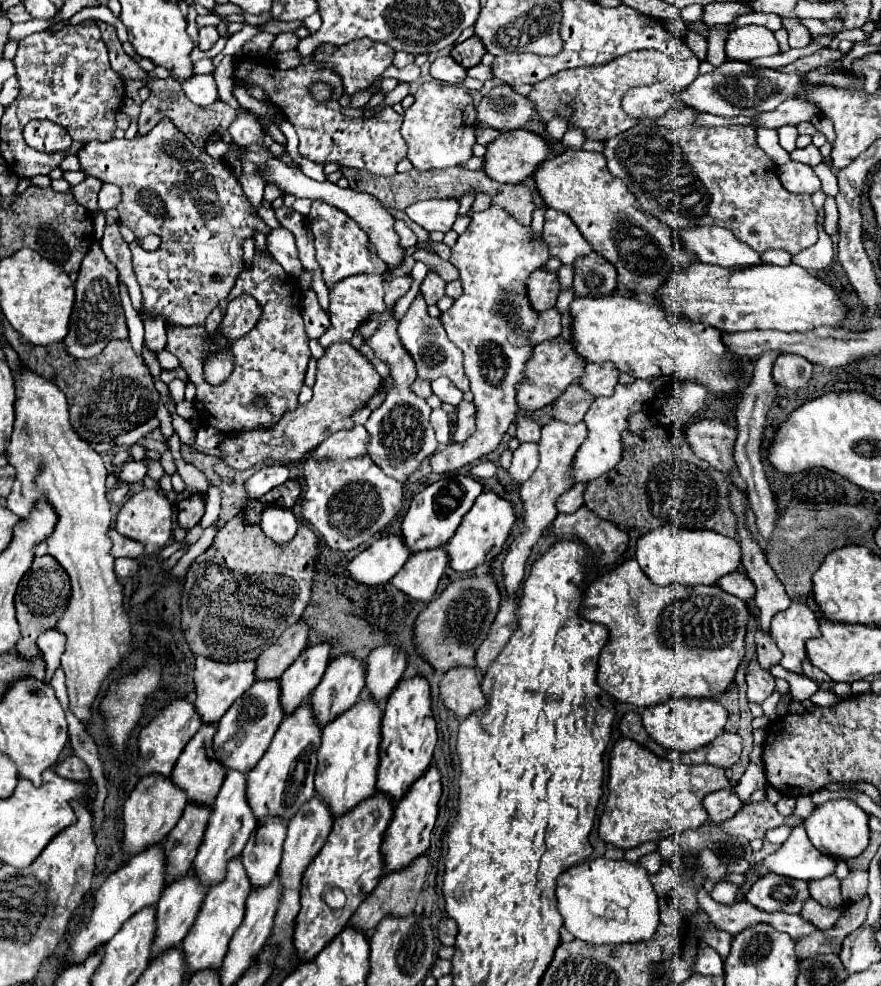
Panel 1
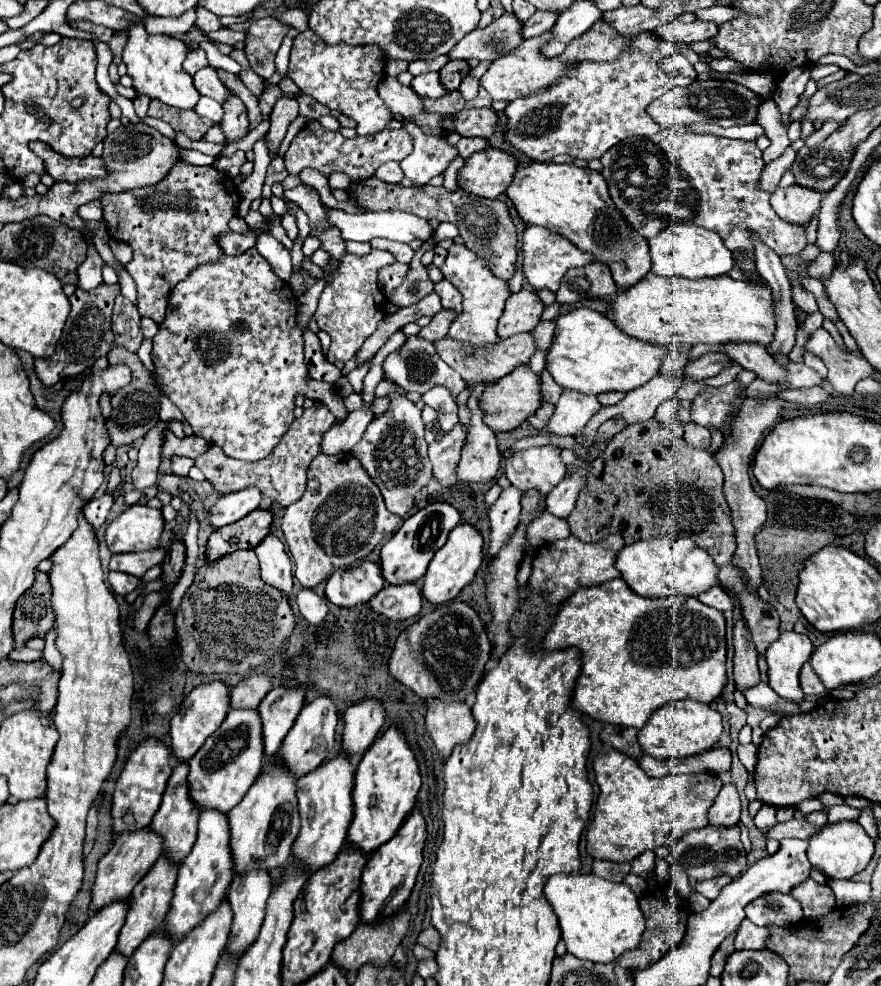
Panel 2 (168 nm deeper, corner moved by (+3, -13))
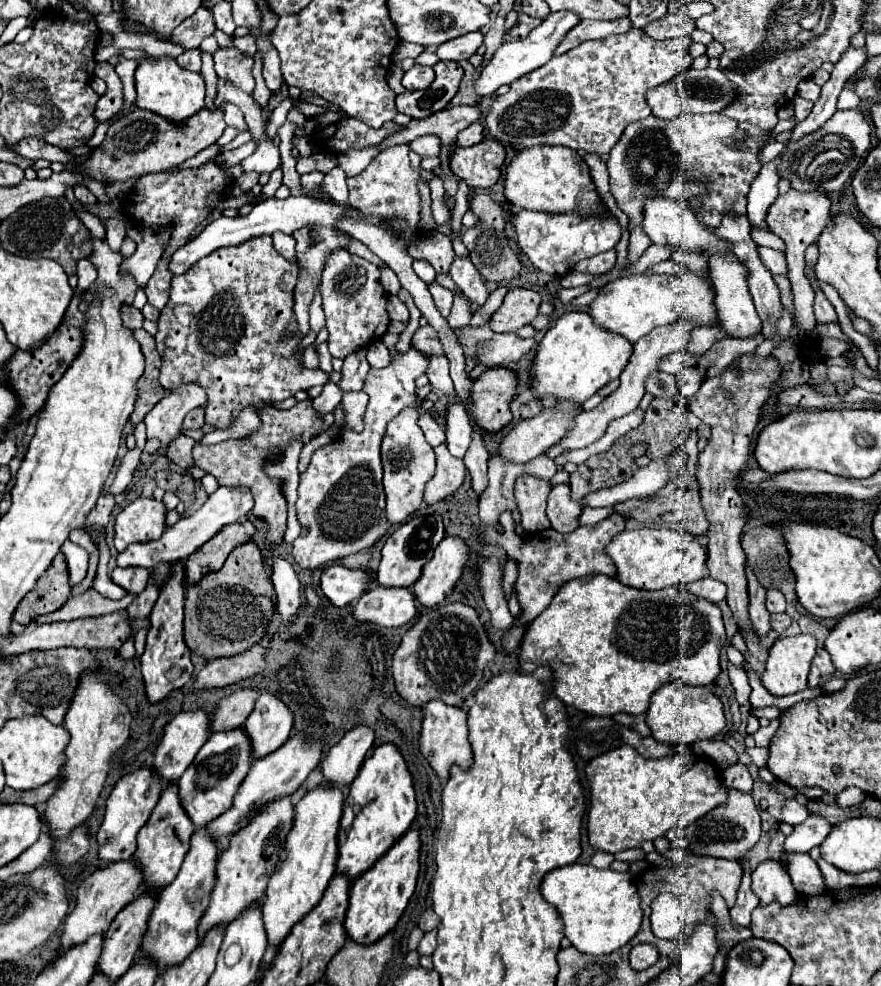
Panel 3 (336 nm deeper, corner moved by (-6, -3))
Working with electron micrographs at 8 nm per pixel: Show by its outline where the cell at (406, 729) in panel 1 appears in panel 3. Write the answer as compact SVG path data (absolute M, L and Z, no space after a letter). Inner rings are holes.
M394 744L378 746L362 764L356 780L350 784L350 792L344 802L342 822L338 830L338 868L336 874L350 874L356 880L370 870L378 858L382 858L392 844L400 840L414 822L416 794L412 788L412 776L406 762Z

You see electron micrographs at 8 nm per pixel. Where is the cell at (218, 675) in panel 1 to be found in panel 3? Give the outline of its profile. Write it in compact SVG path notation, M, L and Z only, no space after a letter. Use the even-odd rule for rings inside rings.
M196 710L196 712L180 712L180 714L176 714L164 726L164 734L162 734L162 740L160 740L158 748L156 748L154 762L152 762L154 774L158 774L160 780L164 780L164 782L178 782L178 778L184 774L184 770L194 760L196 752L206 742L208 734L210 734L210 718L208 718L206 712Z

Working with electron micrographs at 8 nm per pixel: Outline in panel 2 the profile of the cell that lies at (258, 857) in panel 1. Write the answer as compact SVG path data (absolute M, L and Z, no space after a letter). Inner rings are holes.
M257 870L237 876L229 888L229 902L233 908L233 928L229 936L229 952L243 952L257 940L265 916L265 902L271 894L271 872Z

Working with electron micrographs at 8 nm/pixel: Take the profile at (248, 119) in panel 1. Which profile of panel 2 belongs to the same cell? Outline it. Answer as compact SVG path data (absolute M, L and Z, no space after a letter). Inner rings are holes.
M231 96L229 102L223 104L223 108L225 108L225 114L219 126L225 132L227 140L229 142L243 140L249 134L249 118L247 118L245 104L237 96Z

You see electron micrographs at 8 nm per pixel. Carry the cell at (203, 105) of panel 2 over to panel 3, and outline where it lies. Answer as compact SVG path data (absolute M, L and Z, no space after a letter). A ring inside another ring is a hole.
M222 104L222 108L224 108L224 120L226 120L228 126L236 128L238 132L244 132L248 128L246 122L244 122L244 118L242 118L242 112L238 110L238 106L234 106L234 104Z

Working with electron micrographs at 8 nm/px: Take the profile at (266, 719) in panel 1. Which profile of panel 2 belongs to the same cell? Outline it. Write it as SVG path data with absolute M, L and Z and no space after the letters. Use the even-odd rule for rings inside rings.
M233 708L217 732L213 732L213 736L209 736L209 740L201 746L201 752L189 760L189 784L201 786L191 788L189 794L201 810L217 808L221 812L229 812L247 794L251 784L257 780L265 760L261 728L263 724L261 716L257 716L257 710Z

